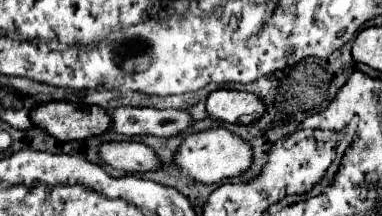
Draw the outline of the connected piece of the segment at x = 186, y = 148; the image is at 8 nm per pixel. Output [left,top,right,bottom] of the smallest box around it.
[176,127,252,183]

